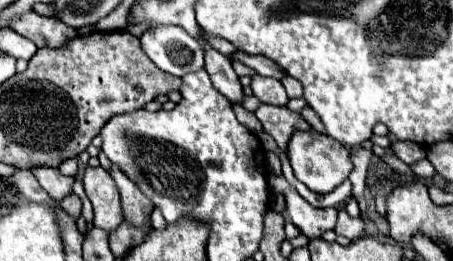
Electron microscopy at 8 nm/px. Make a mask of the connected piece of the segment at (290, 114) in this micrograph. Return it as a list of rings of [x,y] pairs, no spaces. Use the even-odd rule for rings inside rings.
[[[262,105],[256,111],[256,117],[260,119],[264,131],[274,137],[274,141],[280,147],[280,151],[284,151],[284,153],[286,153],[288,141],[290,141],[294,131],[312,131],[312,127],[306,121],[302,123],[300,113],[294,113],[294,111],[286,109],[286,107]]]

